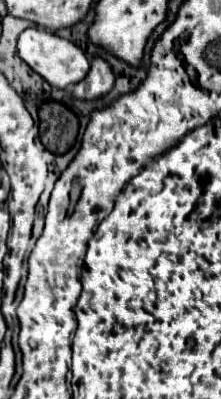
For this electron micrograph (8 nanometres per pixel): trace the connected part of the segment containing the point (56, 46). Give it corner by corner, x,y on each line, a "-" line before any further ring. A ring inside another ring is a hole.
26,28
20,38
18,38
18,56
36,72
40,74
50,86
54,88
68,88
80,80
86,78
88,70
90,70
90,62
86,58
86,54
72,42
68,42
66,38
60,38
48,30
40,30
40,28

